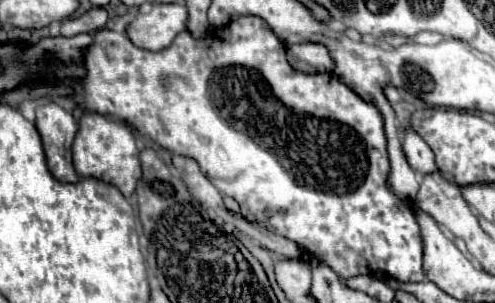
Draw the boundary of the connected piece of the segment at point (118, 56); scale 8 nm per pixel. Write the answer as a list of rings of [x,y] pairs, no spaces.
[[[238,16],[234,18],[228,26],[212,30],[206,38],[194,40],[190,32],[180,32],[174,42],[160,50],[160,52],[150,52],[134,46],[126,34],[118,34],[112,30],[98,30],[94,36],[92,46],[84,50],[84,64],[86,64],[86,76],[78,80],[78,90],[74,92],[74,102],[80,110],[88,108],[92,112],[98,112],[102,116],[110,114],[118,122],[128,122],[134,126],[142,136],[148,136],[154,140],[158,146],[168,150],[170,154],[180,154],[188,156],[198,162],[200,170],[208,176],[208,180],[224,194],[234,198],[242,214],[248,220],[286,236],[288,240],[294,240],[302,250],[308,254],[320,258],[326,266],[330,266],[340,278],[348,280],[352,276],[360,274],[372,274],[372,276],[390,276],[400,282],[422,282],[424,280],[424,270],[422,270],[422,238],[420,238],[420,228],[414,218],[414,208],[410,202],[400,200],[390,188],[388,188],[388,174],[390,174],[390,162],[388,162],[388,152],[386,152],[386,134],[384,134],[384,118],[380,110],[372,104],[362,100],[356,92],[352,92],[346,84],[342,84],[334,74],[304,74],[294,70],[288,60],[286,60],[286,48],[284,44],[272,34],[268,24],[262,18],[256,16]]]

